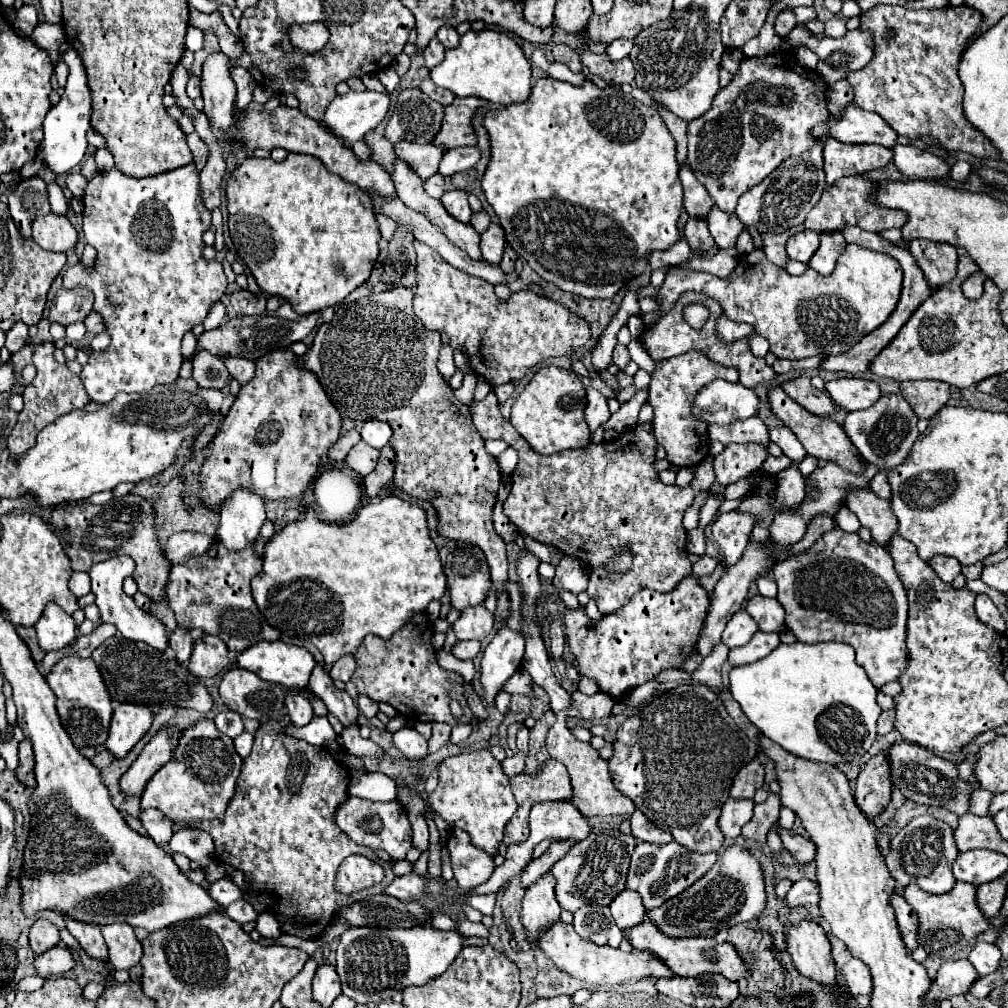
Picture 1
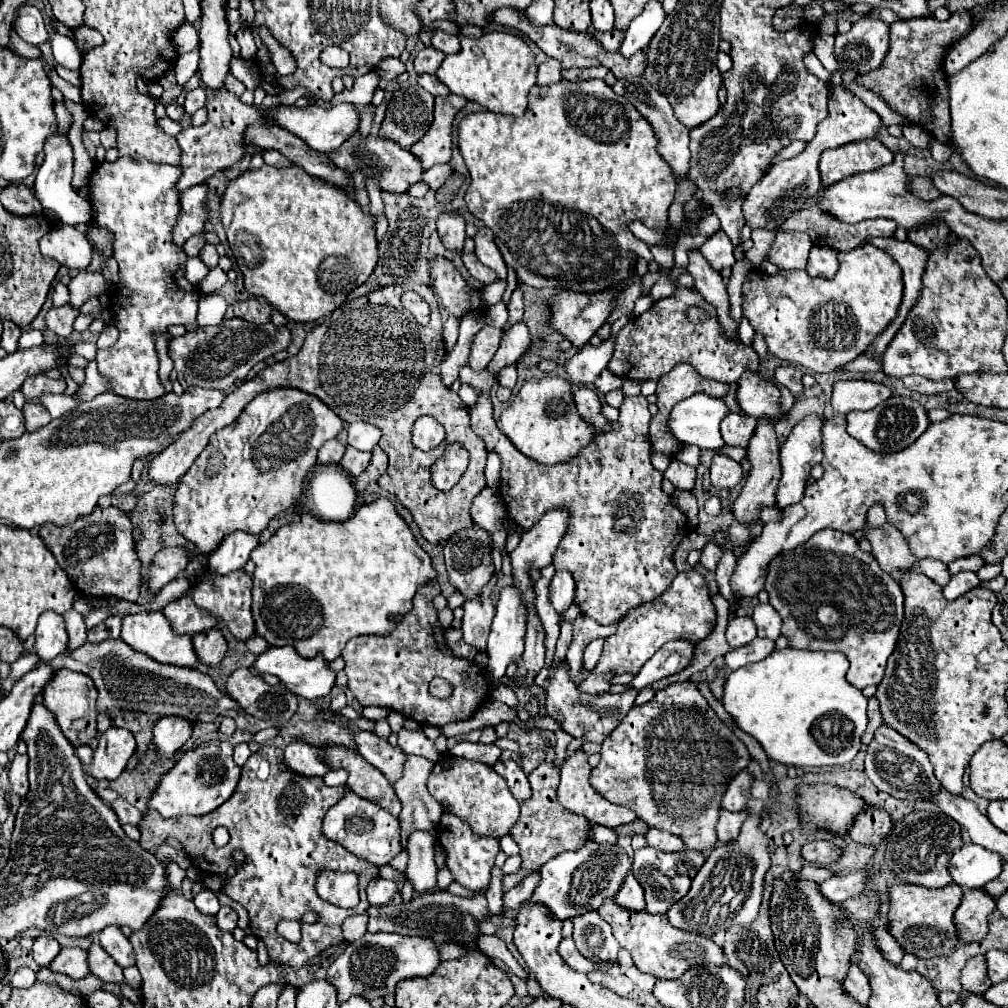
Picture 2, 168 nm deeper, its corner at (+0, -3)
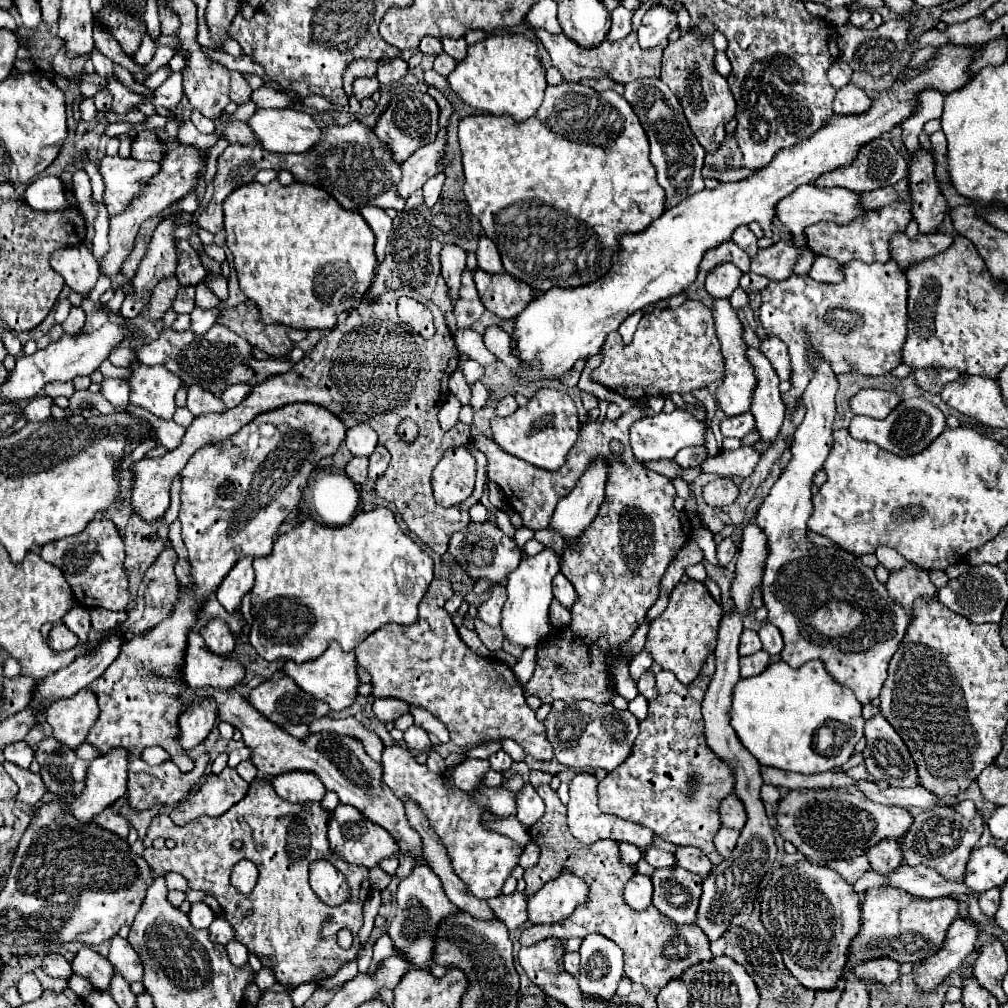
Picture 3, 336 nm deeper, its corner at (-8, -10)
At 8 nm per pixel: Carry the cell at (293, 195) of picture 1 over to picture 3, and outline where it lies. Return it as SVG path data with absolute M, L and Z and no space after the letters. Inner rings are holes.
M272 180L270 184L244 184L224 200L224 230L240 290L258 304L266 324L278 322L296 330L330 330L342 312L348 312L362 302L374 282L378 260L370 226L358 212L342 208L318 186L302 182L282 186L278 180Z

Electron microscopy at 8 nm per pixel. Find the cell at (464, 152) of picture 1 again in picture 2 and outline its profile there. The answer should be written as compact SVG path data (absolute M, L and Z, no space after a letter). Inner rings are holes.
M446 163L446 165L434 165L434 167L430 167L428 171L424 171L422 181L424 181L432 191L436 191L438 187L444 185L444 181L446 181L450 175L452 175L452 169L450 169L448 163Z

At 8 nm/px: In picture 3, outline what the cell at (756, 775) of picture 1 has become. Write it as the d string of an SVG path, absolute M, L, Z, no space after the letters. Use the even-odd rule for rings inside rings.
M728 794L722 804L720 804L720 820L722 826L726 828L736 828L742 830L744 822L746 822L746 810L742 808L742 800L736 794Z

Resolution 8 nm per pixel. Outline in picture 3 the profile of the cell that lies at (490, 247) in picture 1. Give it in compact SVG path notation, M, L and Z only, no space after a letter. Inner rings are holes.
M488 236L480 238L478 250L476 250L476 258L478 258L478 268L482 268L484 272L498 274L498 272L504 270L500 254L498 254L498 248L494 246L494 242Z

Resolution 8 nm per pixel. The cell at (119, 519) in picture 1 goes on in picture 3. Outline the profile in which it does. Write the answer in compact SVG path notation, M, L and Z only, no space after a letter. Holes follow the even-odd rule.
M96 518L86 526L84 532L70 538L62 538L58 542L48 542L46 546L42 546L40 556L62 570L78 604L86 608L102 606L108 610L128 608L130 588L128 588L128 576L124 570L126 546L114 522L106 518Z

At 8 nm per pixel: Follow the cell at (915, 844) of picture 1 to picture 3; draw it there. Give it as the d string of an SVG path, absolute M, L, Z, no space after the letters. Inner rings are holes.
M934 806L930 810L924 810L914 816L912 826L906 830L906 834L900 840L900 850L904 856L904 862L908 866L928 866L934 868L942 878L948 882L960 882L968 856L974 850L976 842L982 834L982 818L974 818L972 822L966 822L960 814L954 814L950 806Z

